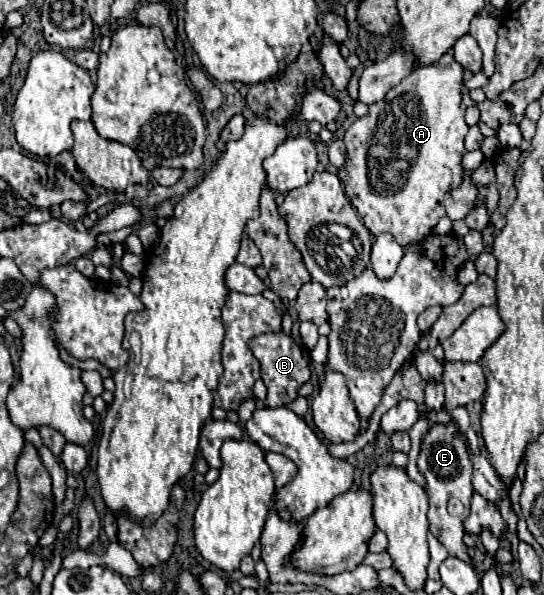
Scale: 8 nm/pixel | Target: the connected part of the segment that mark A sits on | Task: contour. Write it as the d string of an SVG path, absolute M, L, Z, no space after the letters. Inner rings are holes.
M449 50L449 52L445 52L435 64L431 64L431 66L419 66L419 68L415 68L413 72L411 72L411 76L407 76L407 78L403 78L401 80L401 84L397 84L395 88L391 88L389 92L387 92L387 96L381 100L381 102L375 102L375 104L371 104L369 106L369 114L367 116L363 116L363 118L357 118L349 128L347 128L347 132L345 132L345 138L343 138L343 142L345 142L345 146L347 146L347 162L345 162L345 166L343 168L339 168L339 180L343 182L343 186L345 186L345 194L347 194L347 198L351 200L351 204L355 206L355 210L359 212L359 216L363 218L363 222L365 222L365 226L375 234L375 236L379 236L379 234L383 234L383 232L387 232L387 234L391 234L399 244L413 244L413 242L419 242L421 238L427 238L429 234L431 234L431 228L439 222L439 218L443 218L445 216L445 208L443 208L443 196L445 196L445 192L449 192L451 188L457 188L459 186L459 180L463 178L463 166L461 166L461 158L463 158L463 154L467 152L465 150L465 146L463 146L463 138L465 138L465 134L467 134L467 130L469 130L469 126L465 124L465 120L463 120L463 116L465 116L465 104L461 102L461 88L463 88L463 66L461 64L457 64L455 62L455 58L453 58L453 50ZM371 148L377 148L377 158L375 158L375 162L383 162L383 158L379 158L379 152L383 152L381 148L387 148L387 156L391 156L391 158L387 158L387 160L395 160L395 164L393 164L393 172L395 172L395 178L397 178L397 188L387 188L387 192L377 192L375 188L375 182L383 182L383 178L379 180L379 172L375 170L375 168L371 168L371 182L369 182L369 164L367 164L367 152L371 152Z

